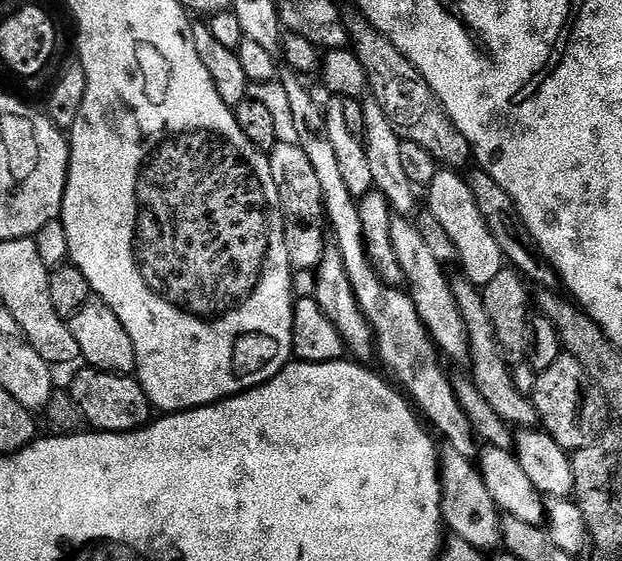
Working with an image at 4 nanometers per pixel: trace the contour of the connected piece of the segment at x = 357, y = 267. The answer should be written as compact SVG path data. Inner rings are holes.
M287 67L280 70L279 82L286 89L288 102L291 103L292 119L296 130L299 131L298 145L307 154L307 160L311 162L311 167L319 178L319 191L323 191L321 204L325 207L325 220L331 230L332 240L333 237L337 240L334 242L339 255L343 255L343 267L347 267L351 291L355 291L355 299L367 323L373 329L376 356L379 361L381 357L382 363L389 368L388 376L404 390L418 414L435 430L436 436L445 445L455 447L459 455L476 458L479 453L477 432L471 427L471 419L467 419L467 411L459 407L459 399L453 390L450 374L445 374L446 366L438 354L437 346L429 338L427 327L422 323L419 311L415 309L415 303L404 288L383 283L367 255L357 198L347 191L337 165L335 151L332 150L331 139L327 135L325 111L311 103L309 85Z

